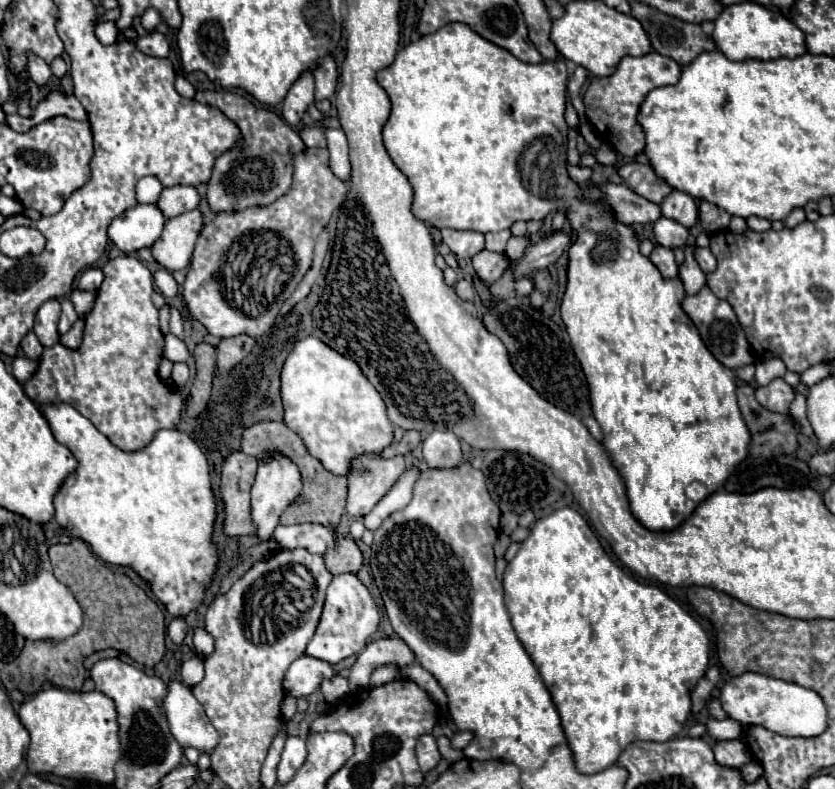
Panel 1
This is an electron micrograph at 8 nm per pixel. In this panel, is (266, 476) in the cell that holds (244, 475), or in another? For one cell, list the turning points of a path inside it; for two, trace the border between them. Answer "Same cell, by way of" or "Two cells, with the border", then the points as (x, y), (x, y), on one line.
Two cells, with the border (253, 535), (254, 527), (253, 523), (251, 523), (250, 518), (252, 509), (250, 502), (250, 492), (253, 488), (260, 462)

